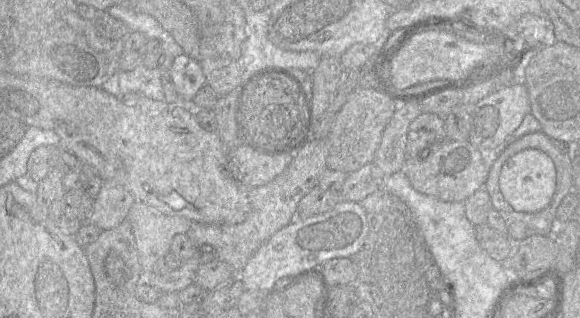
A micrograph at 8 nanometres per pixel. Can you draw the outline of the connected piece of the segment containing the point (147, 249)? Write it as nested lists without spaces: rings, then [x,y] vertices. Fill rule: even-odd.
[[[139,201],[133,204],[127,220],[133,228],[139,260],[144,272],[156,272],[158,260],[171,252],[174,237],[178,234],[187,234],[194,224],[198,224],[185,217],[161,214]]]

